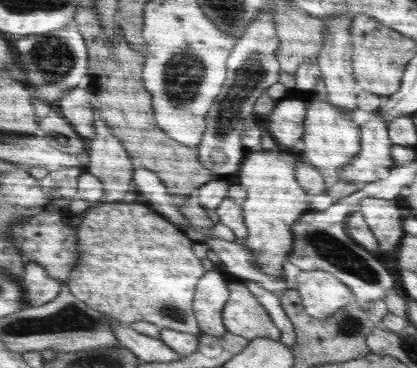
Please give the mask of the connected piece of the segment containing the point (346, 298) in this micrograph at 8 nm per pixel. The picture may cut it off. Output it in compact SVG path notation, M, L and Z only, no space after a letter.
M301 270L296 280L301 305L312 318L322 320L355 303L355 295L350 287L326 271Z

